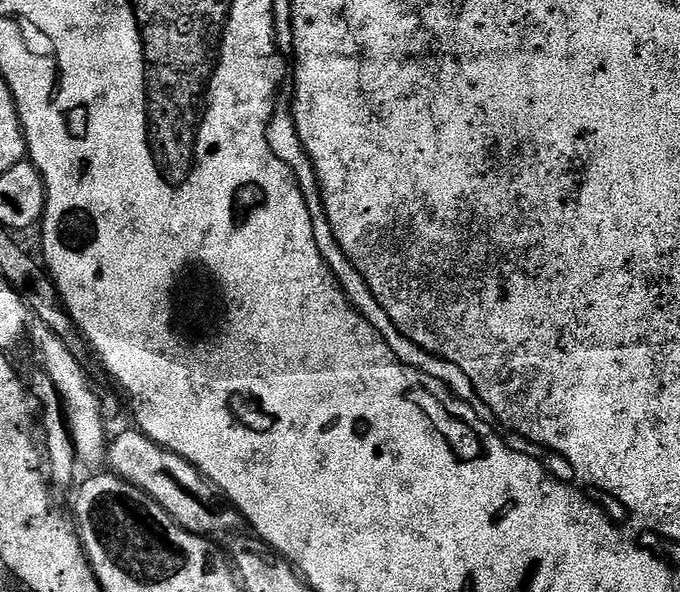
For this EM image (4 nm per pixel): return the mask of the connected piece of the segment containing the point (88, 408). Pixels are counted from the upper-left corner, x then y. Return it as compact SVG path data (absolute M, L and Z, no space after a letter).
M33 319L26 329L27 339L32 339L32 346L36 350L36 356L40 359L43 375L50 378L50 382L54 382L54 386L60 395L60 402L64 406L64 415L68 422L68 432L72 435L74 450L76 451L76 459L81 465L96 464L105 459L110 443L110 432L104 429L104 408L100 405L100 396L92 389L92 384L88 381L88 376L84 373L84 368L80 365L80 360L76 357L77 353L69 348L64 340L58 338L58 334L54 334L54 330L50 330L50 326L45 326L41 320Z

